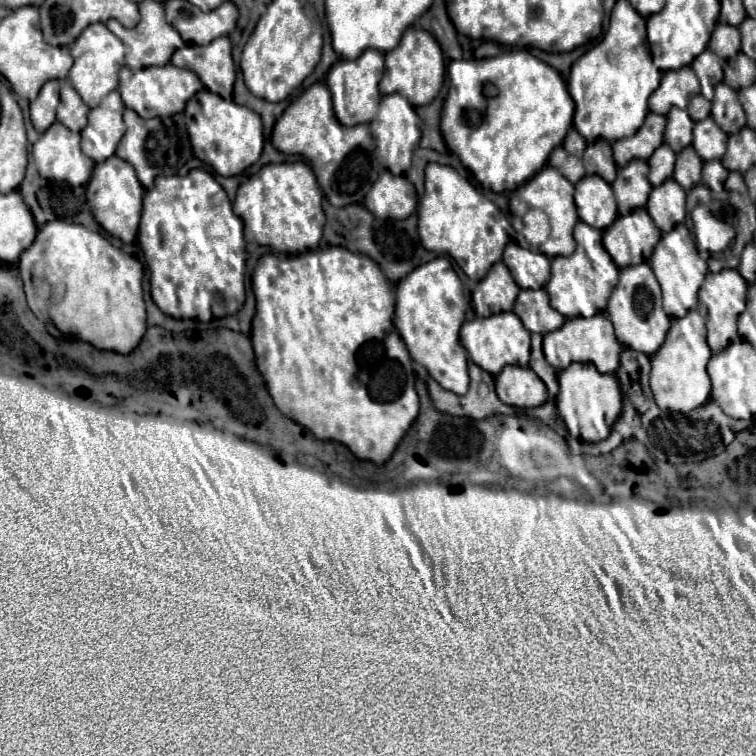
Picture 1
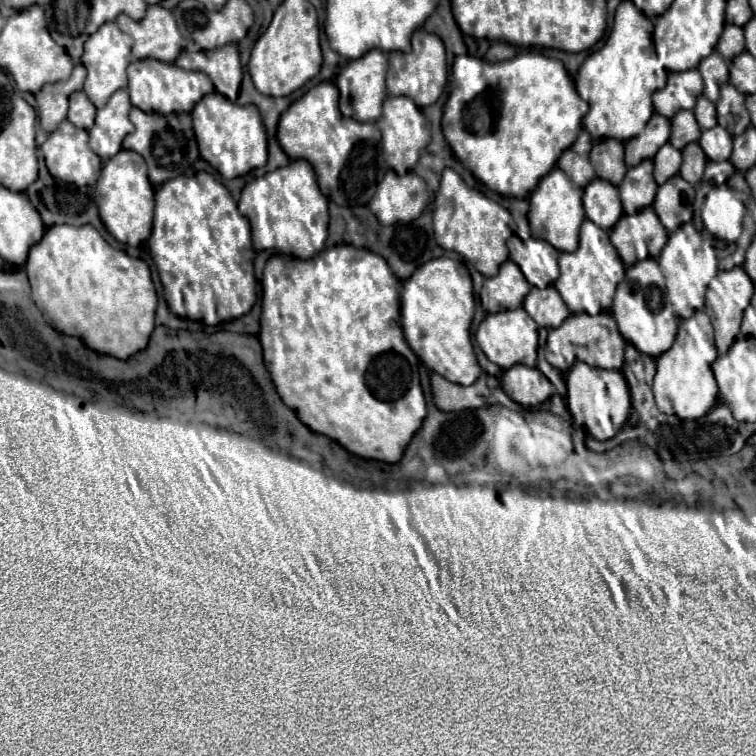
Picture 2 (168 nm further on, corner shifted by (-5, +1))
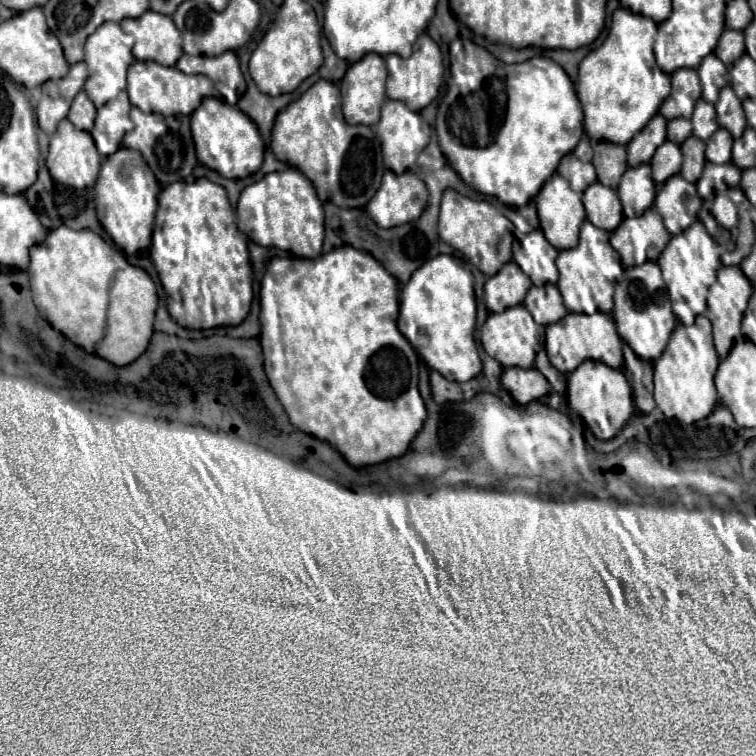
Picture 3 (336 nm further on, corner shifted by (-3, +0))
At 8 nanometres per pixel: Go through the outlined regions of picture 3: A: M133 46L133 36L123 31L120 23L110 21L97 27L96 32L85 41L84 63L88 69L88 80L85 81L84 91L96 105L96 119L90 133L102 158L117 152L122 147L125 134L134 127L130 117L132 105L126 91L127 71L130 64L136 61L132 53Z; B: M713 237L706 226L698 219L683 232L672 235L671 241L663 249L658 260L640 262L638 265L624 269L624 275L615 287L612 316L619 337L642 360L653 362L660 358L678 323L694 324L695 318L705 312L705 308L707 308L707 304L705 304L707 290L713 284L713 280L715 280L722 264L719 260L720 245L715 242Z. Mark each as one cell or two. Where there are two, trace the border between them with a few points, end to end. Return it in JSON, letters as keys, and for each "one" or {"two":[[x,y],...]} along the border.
{"A":{"two":[[125,91],[121,91],[96,109]]},"B":{"two":[[656,261],[655,263],[659,267],[665,284],[670,306],[679,322]]}}

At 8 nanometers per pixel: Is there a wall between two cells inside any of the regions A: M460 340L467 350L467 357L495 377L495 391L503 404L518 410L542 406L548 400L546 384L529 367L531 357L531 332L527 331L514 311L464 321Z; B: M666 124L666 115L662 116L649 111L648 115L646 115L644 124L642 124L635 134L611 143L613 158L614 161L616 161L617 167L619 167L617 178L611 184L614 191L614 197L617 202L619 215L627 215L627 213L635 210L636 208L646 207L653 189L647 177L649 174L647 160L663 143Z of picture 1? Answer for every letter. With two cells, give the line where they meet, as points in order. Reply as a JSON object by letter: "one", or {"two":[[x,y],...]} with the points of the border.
{"A":{"two":[[528,367],[508,364],[494,376]]},"B":{"two":[[646,161],[641,158],[634,158],[619,169]]}}

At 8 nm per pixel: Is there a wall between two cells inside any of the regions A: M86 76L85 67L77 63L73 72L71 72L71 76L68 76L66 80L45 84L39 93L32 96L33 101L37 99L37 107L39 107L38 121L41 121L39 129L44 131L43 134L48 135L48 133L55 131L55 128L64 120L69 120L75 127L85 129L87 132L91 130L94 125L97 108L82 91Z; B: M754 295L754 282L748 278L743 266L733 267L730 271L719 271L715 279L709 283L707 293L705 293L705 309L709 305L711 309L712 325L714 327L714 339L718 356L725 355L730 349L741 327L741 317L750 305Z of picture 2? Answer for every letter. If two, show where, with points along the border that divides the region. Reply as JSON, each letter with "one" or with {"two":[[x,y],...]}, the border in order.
{"A":{"two":[[81,90],[74,90],[68,96],[66,119]]},"B":"one"}

